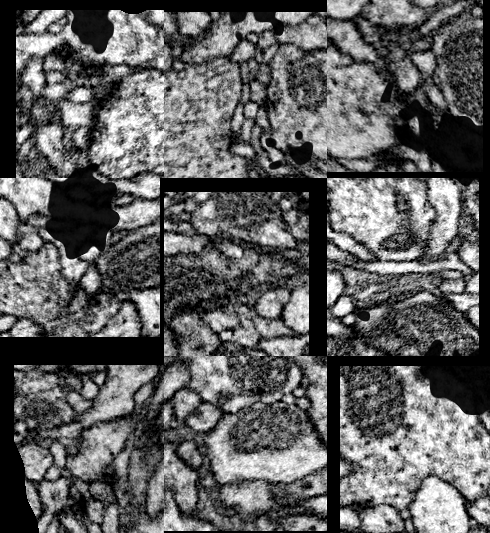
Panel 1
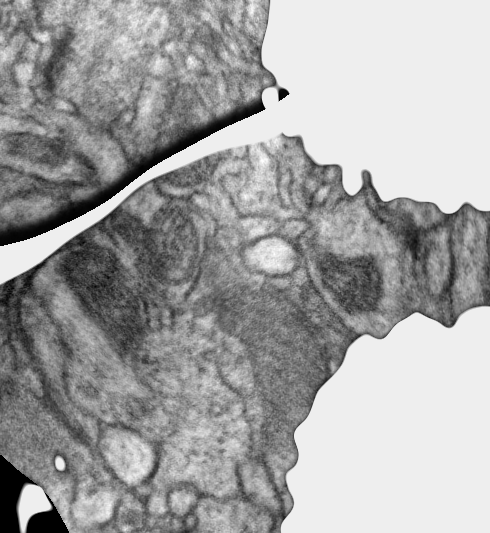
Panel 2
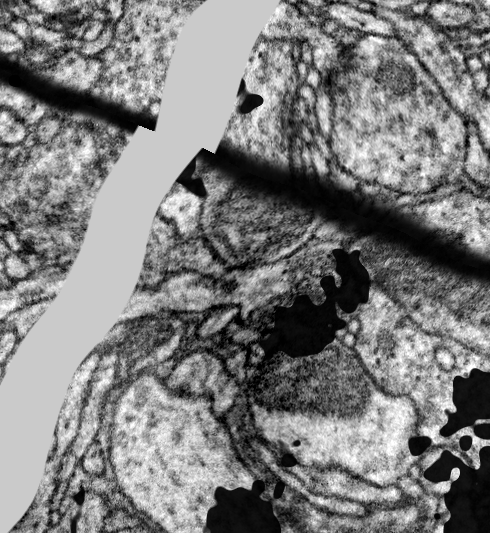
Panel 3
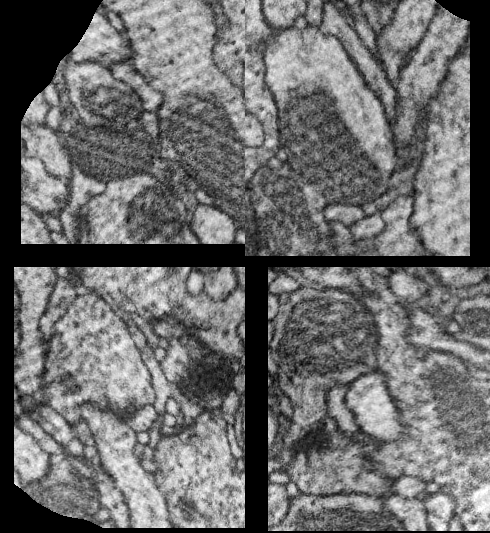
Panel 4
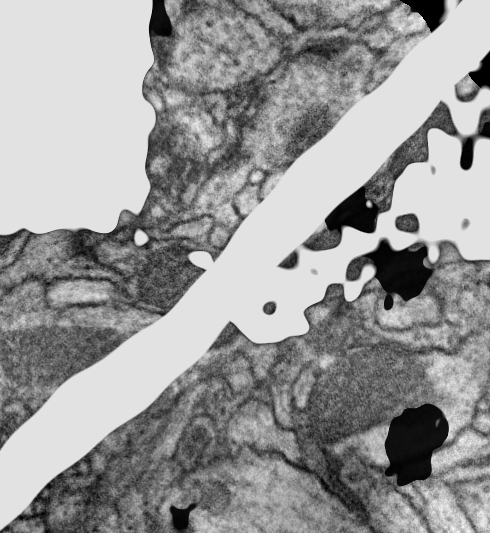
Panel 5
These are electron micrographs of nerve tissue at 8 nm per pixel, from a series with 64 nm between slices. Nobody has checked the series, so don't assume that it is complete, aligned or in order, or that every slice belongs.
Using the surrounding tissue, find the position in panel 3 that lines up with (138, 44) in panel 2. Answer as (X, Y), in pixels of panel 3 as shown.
(75, 173)

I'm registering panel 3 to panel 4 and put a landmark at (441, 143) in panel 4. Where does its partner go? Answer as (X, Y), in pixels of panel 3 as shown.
(225, 468)

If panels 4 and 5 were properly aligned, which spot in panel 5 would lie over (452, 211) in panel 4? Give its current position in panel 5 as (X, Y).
(279, 501)

